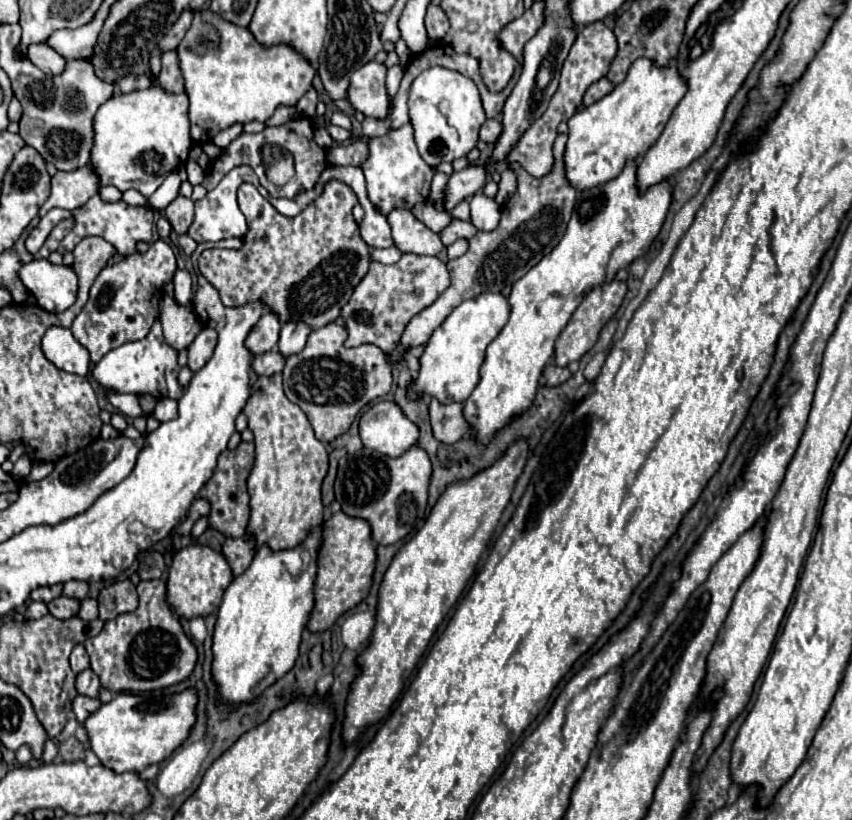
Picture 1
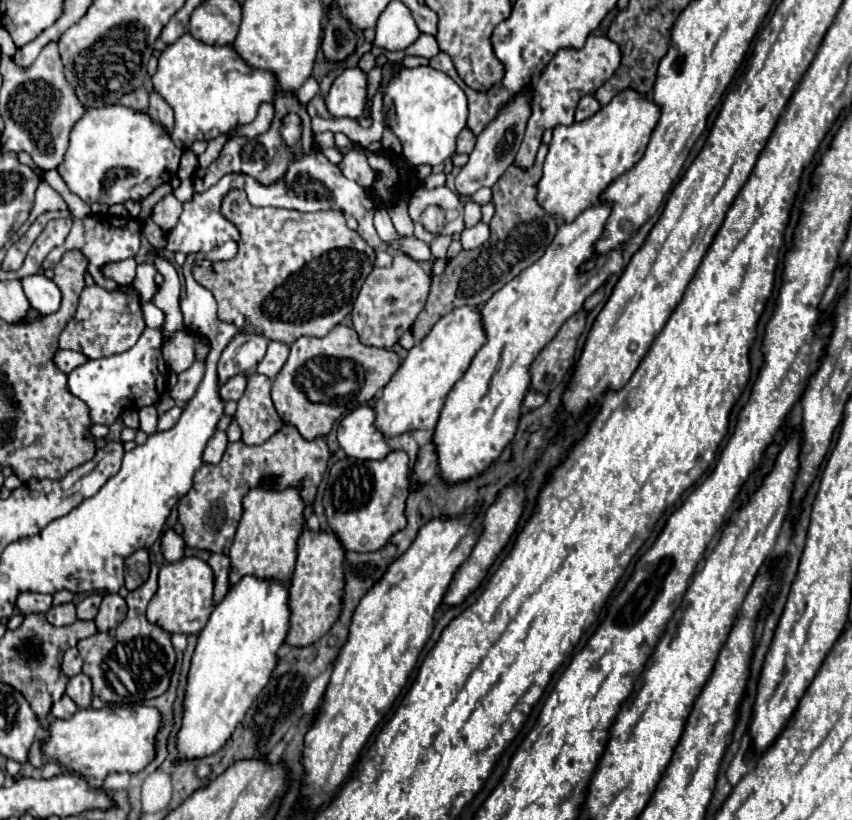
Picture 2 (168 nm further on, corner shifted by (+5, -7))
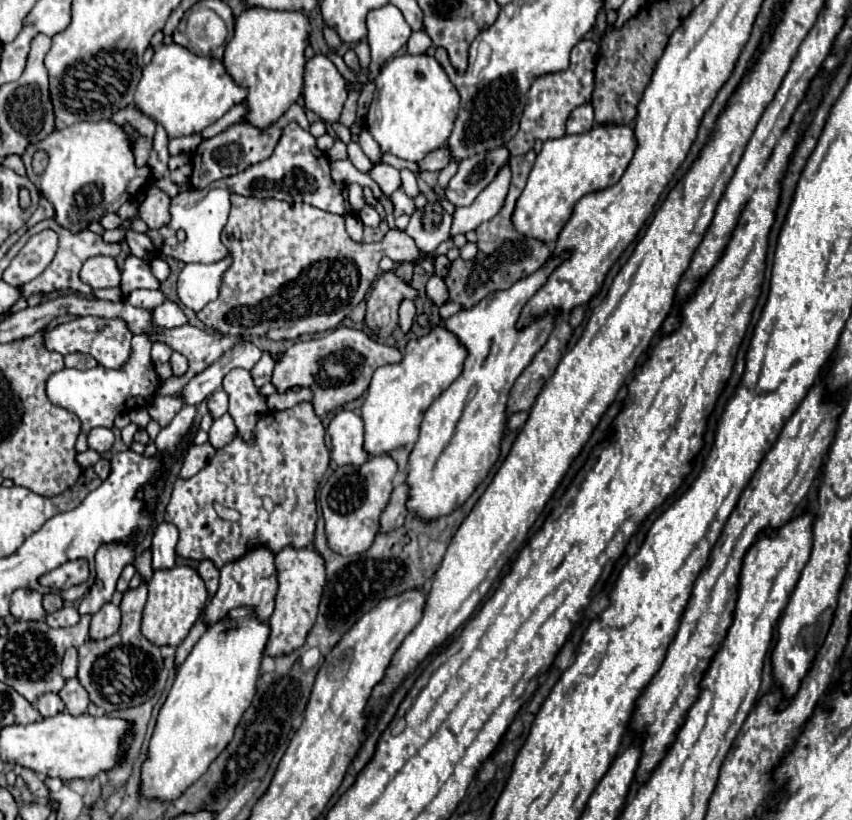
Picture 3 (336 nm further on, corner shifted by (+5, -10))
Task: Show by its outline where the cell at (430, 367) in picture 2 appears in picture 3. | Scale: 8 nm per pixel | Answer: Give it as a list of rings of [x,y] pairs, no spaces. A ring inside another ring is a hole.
[[[435,325],[427,335],[411,339],[405,347],[401,363],[379,367],[373,373],[371,385],[367,389],[367,399],[361,407],[361,417],[365,423],[365,449],[369,455],[389,453],[397,447],[413,445],[419,435],[421,419],[431,403],[461,375],[465,363],[465,347],[451,331]]]

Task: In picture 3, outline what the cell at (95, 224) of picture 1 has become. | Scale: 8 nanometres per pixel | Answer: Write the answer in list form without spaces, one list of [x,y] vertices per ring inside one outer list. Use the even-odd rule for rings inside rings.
[[[45,219],[45,221],[37,223],[35,227],[31,227],[29,231],[37,233],[37,231],[47,229],[47,227],[59,233],[59,249],[57,249],[57,255],[55,255],[55,259],[49,263],[49,267],[47,267],[37,279],[33,279],[31,283],[19,287],[21,295],[23,295],[23,297],[29,297],[31,293],[37,293],[37,291],[49,293],[49,291],[53,291],[53,289],[57,289],[57,291],[59,291],[59,289],[73,289],[73,291],[77,291],[77,293],[81,293],[81,295],[87,295],[87,297],[97,297],[97,299],[107,299],[107,301],[119,303],[119,301],[123,299],[123,295],[121,295],[119,289],[95,291],[95,289],[91,289],[89,285],[85,285],[85,283],[81,281],[79,271],[81,271],[85,259],[89,259],[89,257],[95,257],[95,255],[119,255],[119,253],[121,253],[121,245],[119,245],[119,243],[107,243],[101,235],[97,235],[97,233],[93,233],[93,231],[89,231],[89,229],[79,231],[77,235],[73,235],[71,231],[65,231],[65,227],[61,227],[55,219]]]

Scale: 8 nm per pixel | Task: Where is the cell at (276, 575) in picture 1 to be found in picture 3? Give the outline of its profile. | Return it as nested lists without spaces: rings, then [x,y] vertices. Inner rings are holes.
[[[237,607],[229,611],[229,615],[213,623],[197,641],[185,663],[179,667],[169,697],[159,711],[155,733],[149,743],[149,757],[141,767],[143,797],[157,797],[161,801],[177,799],[195,779],[199,779],[207,771],[213,759],[217,759],[217,755],[229,745],[229,739],[233,739],[233,731],[241,715],[245,713],[245,707],[249,707],[257,691],[257,679],[267,641],[269,621],[261,621],[255,607]]]

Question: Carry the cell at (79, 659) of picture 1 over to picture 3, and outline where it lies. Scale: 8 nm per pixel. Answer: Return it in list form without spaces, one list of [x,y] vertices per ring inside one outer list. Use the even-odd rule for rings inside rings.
[[[71,647],[67,649],[65,657],[63,657],[63,673],[61,673],[65,679],[71,679],[71,677],[77,677],[77,649]]]

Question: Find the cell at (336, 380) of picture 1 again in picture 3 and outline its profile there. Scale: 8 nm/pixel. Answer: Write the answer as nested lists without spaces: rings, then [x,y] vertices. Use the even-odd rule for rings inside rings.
[[[339,325],[337,329],[325,333],[319,339],[299,341],[291,345],[283,357],[277,361],[273,371],[273,385],[277,393],[289,393],[293,387],[307,387],[313,393],[313,409],[319,417],[325,417],[329,411],[355,401],[369,389],[369,379],[373,371],[383,365],[399,363],[401,353],[395,347],[387,347],[379,341],[373,341],[363,331]]]

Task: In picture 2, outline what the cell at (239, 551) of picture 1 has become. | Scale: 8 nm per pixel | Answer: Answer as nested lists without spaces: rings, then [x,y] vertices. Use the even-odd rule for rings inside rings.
[[[211,554],[211,558],[207,560],[207,564],[213,570],[215,576],[215,588],[213,588],[213,604],[219,604],[225,594],[229,592],[229,558],[225,554]]]

